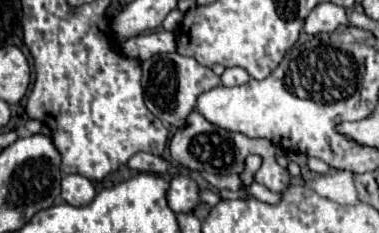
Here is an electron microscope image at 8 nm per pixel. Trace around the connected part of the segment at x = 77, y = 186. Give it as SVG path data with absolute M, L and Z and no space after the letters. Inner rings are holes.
M69 174L61 182L61 198L73 206L85 206L95 198L95 188L89 178L81 174Z

